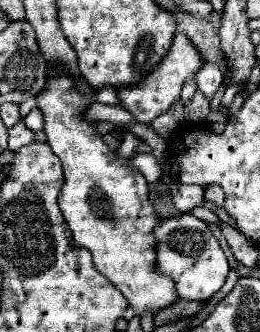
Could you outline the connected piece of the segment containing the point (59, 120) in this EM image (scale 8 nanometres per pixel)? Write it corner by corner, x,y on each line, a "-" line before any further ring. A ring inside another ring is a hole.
51,70
48,81
37,96
37,106
45,116
47,144
63,164
65,184
59,194
59,208
69,224
73,242
91,250
95,268
107,276
141,316
145,310
159,312
177,300
171,278
155,274
153,228
159,222
151,202
147,180
129,160
119,158
87,120
81,118
90,103
71,86
65,70

